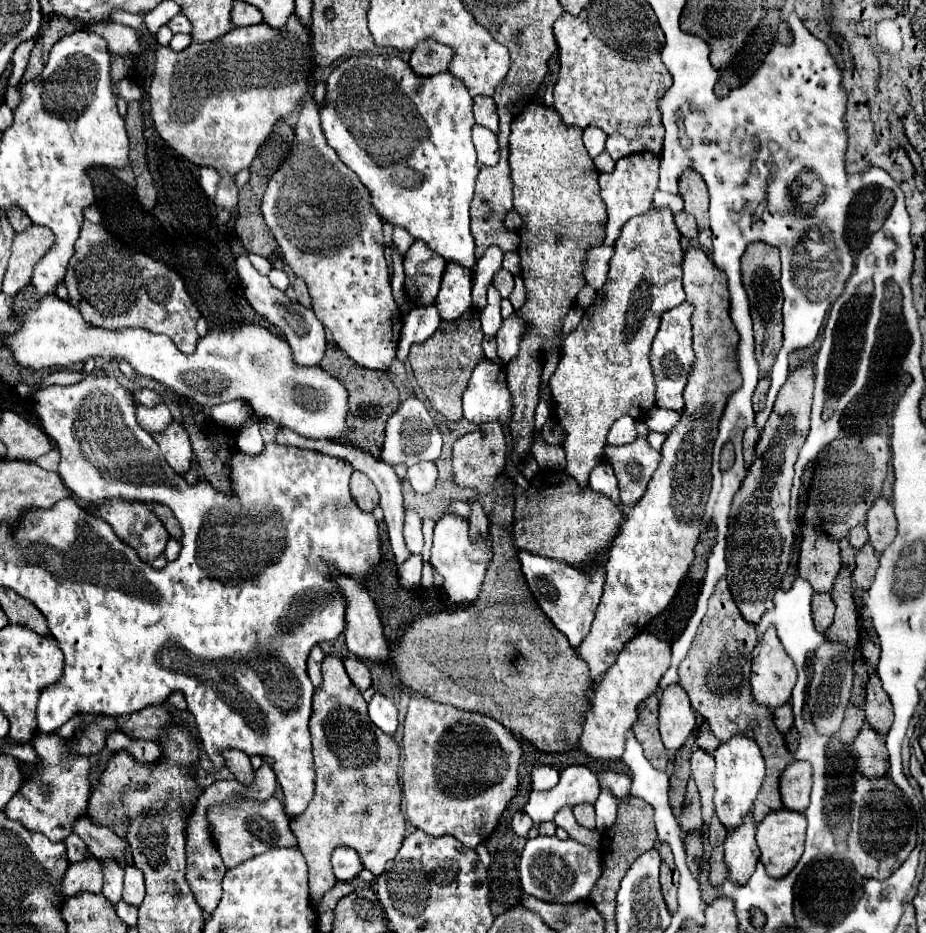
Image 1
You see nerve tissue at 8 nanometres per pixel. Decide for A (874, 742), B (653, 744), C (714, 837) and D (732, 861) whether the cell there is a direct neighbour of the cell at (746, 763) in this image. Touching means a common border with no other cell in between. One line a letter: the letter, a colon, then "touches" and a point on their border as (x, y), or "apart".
A: apart
B: apart
C: touches (722, 823)
D: touches (741, 823)

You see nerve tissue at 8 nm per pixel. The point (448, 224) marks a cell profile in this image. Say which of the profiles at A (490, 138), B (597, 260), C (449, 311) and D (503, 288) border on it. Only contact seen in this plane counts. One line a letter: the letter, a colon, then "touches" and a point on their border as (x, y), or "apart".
A: touches (473, 143)
B: apart
C: touches (460, 264)
D: apart

